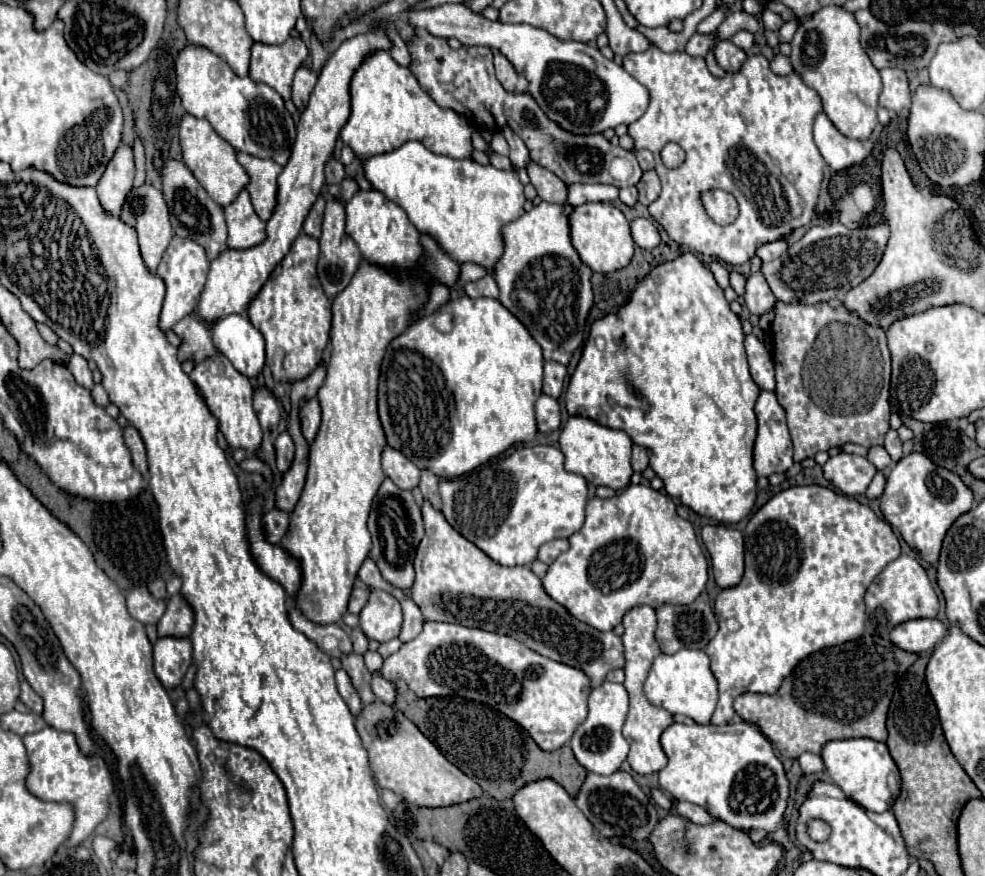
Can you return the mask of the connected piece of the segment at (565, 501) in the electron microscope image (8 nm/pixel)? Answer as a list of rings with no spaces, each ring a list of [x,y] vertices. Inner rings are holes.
[[[536,445],[514,451],[510,457],[500,461],[490,461],[480,469],[468,473],[458,479],[440,479],[440,497],[442,497],[442,513],[446,521],[470,543],[482,549],[490,559],[500,565],[516,567],[530,565],[536,561],[538,549],[552,539],[570,537],[584,523],[584,509],[588,501],[586,479],[576,473],[568,473],[564,469],[564,455],[558,447],[552,445]]]

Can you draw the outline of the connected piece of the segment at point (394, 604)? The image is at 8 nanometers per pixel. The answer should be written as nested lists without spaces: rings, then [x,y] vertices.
[[[374,589],[370,593],[368,605],[360,613],[360,629],[368,639],[378,643],[386,643],[398,637],[402,627],[402,607],[398,599],[394,599],[386,591]]]

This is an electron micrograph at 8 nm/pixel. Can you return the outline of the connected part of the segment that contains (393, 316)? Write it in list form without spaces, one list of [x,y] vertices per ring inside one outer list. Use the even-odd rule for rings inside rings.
[[[420,235],[420,241],[424,247],[420,267],[426,277],[398,279],[394,273],[378,265],[372,265],[368,261],[362,261],[358,273],[354,275],[354,281],[350,281],[350,285],[332,303],[334,319],[330,331],[330,361],[326,367],[324,385],[318,391],[318,401],[322,407],[322,425],[314,443],[310,445],[310,467],[308,467],[306,485],[290,515],[290,527],[280,541],[280,547],[300,563],[302,571],[302,583],[294,595],[296,607],[302,611],[302,615],[308,621],[318,625],[338,623],[346,615],[354,579],[358,575],[362,561],[368,557],[370,551],[368,513],[372,507],[372,499],[380,483],[384,481],[380,457],[386,445],[386,437],[382,433],[382,425],[378,421],[378,407],[376,407],[378,377],[380,377],[384,351],[390,345],[390,341],[408,327],[410,313],[418,313],[426,303],[428,281],[440,281],[452,287],[460,273],[460,265],[454,259],[450,259],[432,237]]]

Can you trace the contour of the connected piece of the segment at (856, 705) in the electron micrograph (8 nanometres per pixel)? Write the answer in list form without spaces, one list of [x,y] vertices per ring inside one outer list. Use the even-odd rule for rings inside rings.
[[[864,635],[860,641],[822,649],[806,657],[776,695],[738,695],[734,711],[746,723],[758,725],[772,745],[790,759],[798,759],[806,751],[820,753],[824,743],[832,739],[868,737],[886,741],[886,715],[894,693],[890,671],[902,675],[914,661],[914,653],[898,649],[888,639]]]

